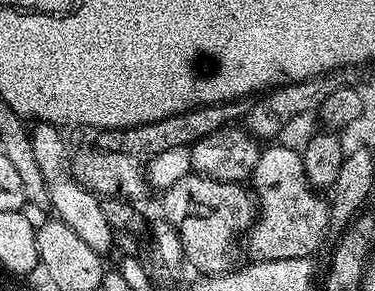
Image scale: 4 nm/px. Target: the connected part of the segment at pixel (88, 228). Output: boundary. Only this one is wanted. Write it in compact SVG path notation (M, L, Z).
M44 123L36 124L36 129L30 130L31 143L33 145L33 159L37 159L37 167L41 169L41 175L47 184L47 200L49 209L52 209L54 216L60 221L64 221L93 251L100 255L107 255L111 249L111 237L113 230L105 219L105 214L101 211L100 198L91 190L83 188L76 181L72 170L69 168L69 153L67 157L67 145L63 142L63 137L58 128L54 125Z

